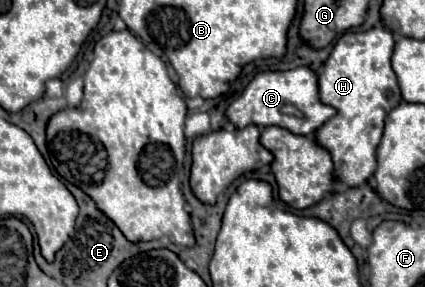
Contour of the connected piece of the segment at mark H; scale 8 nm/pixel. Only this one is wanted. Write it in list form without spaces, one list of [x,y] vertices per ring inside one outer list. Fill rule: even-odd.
[[[372,28],[366,32],[346,32],[336,46],[332,48],[328,60],[324,62],[322,72],[318,74],[318,88],[320,88],[320,100],[332,108],[336,108],[336,116],[332,116],[326,124],[322,124],[314,132],[314,140],[318,146],[326,148],[334,162],[334,176],[350,186],[356,188],[364,184],[376,170],[376,148],[380,144],[382,132],[384,132],[384,118],[386,114],[402,102],[396,74],[390,66],[390,56],[394,50],[394,38],[390,30],[386,28]]]

